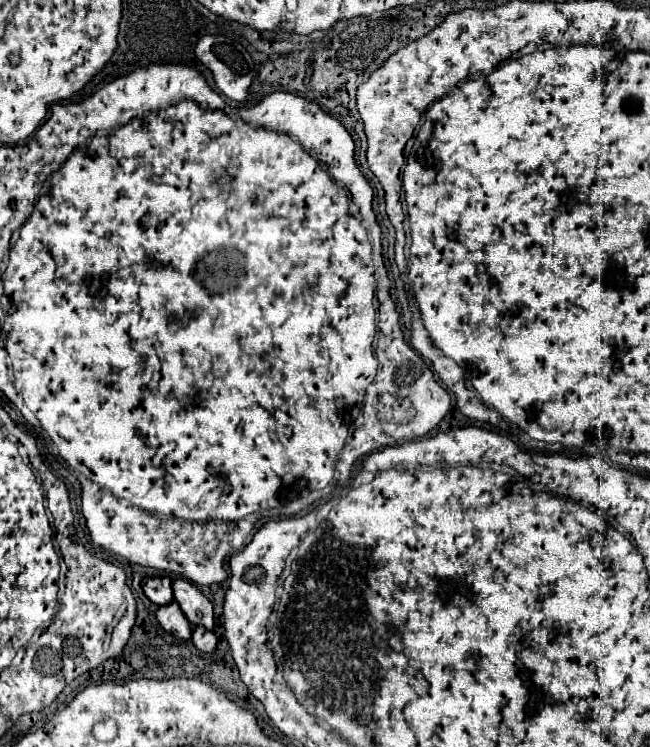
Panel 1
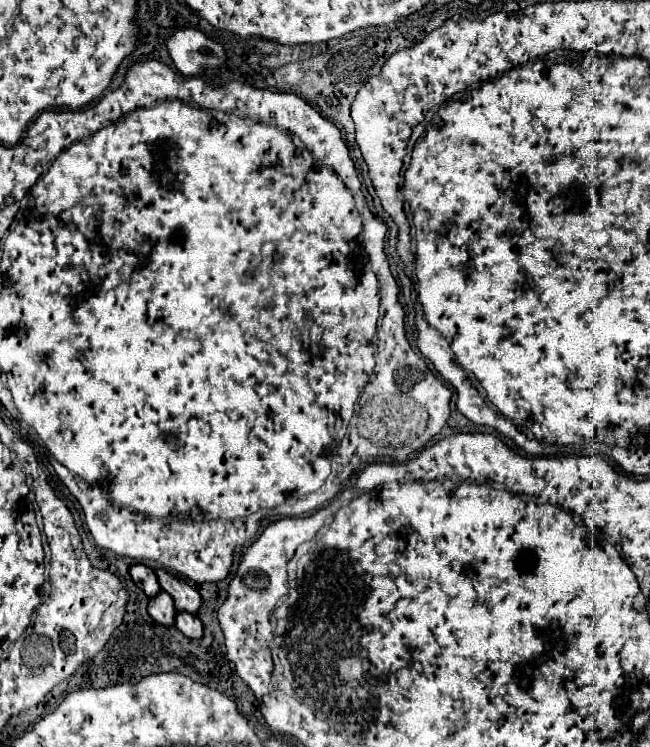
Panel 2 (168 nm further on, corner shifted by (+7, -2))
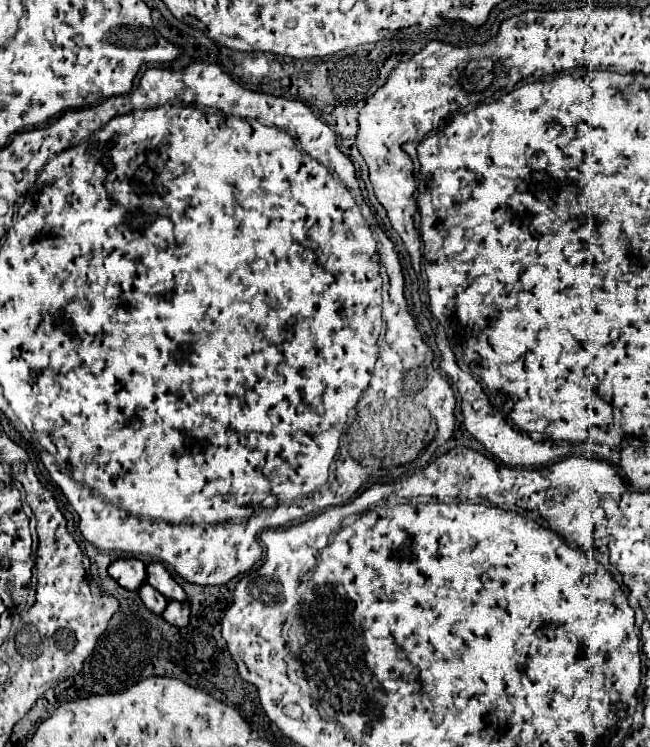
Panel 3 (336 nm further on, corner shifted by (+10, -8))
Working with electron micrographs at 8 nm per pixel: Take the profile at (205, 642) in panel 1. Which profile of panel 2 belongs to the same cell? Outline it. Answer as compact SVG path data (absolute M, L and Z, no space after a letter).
M177 613L175 627L189 639L201 639L203 637L201 621L199 621L199 617L195 617L191 613Z

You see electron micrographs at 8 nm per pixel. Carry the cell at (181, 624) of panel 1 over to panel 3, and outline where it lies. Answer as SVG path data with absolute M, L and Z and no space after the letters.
M144 583L144 585L138 589L138 595L140 595L142 603L144 603L152 613L162 615L162 611L164 611L164 607L166 607L168 601L166 601L154 587L148 587L148 583Z

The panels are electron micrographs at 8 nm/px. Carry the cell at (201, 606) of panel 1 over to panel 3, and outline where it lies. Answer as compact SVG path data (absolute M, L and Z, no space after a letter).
M152 561L148 563L146 567L146 581L158 589L166 599L176 599L176 601L186 601L186 593L184 589L174 581L174 577L168 573L168 569L158 563L158 561Z

